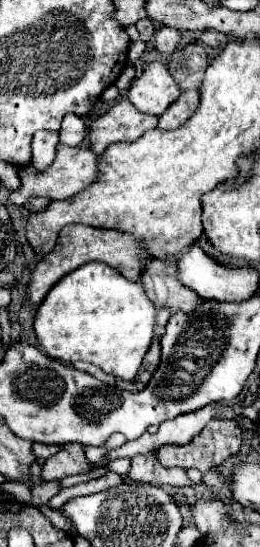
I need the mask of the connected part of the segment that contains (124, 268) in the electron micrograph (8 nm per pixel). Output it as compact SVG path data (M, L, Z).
M69 224L59 232L57 246L43 260L39 260L37 268L31 272L31 282L29 282L27 294L33 300L33 304L39 306L43 302L43 298L47 296L47 292L57 284L57 280L61 280L65 274L69 274L69 272L77 270L79 266L93 262L93 260L105 262L111 268L115 268L117 272L121 272L127 280L137 282L141 278L141 266L145 266L145 258L153 258L153 256L149 254L147 248L143 248L143 242L139 242L131 234L125 234L119 230L93 228L93 226L85 226L85 224Z

